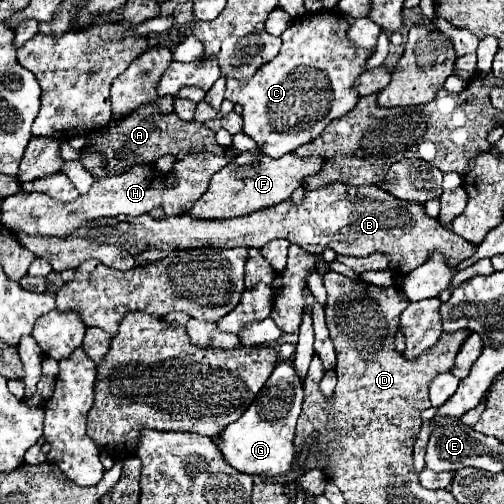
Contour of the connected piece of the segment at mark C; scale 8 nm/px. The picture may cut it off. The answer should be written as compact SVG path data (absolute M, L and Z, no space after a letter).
M330 10L304 14L284 30L280 54L272 58L268 64L260 66L260 70L256 70L256 74L248 82L228 78L226 100L244 106L242 132L248 134L266 156L280 158L288 152L294 152L298 146L318 138L332 120L348 114L356 106L360 94L354 90L354 80L366 70L366 60L374 52L368 52L366 48L356 48L348 40L346 32L348 22Z

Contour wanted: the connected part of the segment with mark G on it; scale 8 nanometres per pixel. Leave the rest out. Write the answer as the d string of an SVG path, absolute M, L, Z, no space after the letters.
M276 364L272 376L250 404L250 408L240 416L238 422L230 424L220 436L216 436L216 446L220 448L224 460L244 474L260 474L264 478L280 478L290 472L294 458L294 430L302 412L304 388L302 378L292 364Z

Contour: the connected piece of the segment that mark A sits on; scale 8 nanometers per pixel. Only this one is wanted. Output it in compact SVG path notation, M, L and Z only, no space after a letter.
M148 102L140 110L134 110L128 116L120 118L120 122L116 122L106 132L96 132L92 138L88 138L82 150L82 166L96 180L100 180L100 178L122 174L130 170L134 164L156 162L160 156L166 156L166 154L172 154L180 160L186 154L200 154L200 152L224 154L226 148L222 148L214 140L214 132L208 130L202 122L196 122L196 120L184 122L174 112L162 114L154 102Z

